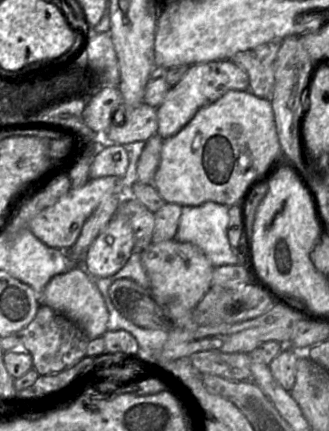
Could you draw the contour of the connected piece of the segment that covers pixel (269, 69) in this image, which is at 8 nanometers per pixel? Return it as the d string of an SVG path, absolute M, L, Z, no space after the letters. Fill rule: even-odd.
M271 41L256 48L239 52L230 61L249 76L249 91L254 95L271 99L274 89L274 61L282 41Z

